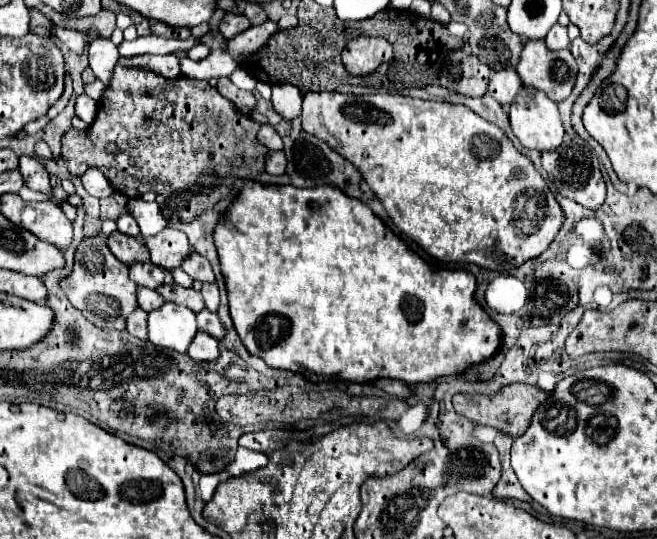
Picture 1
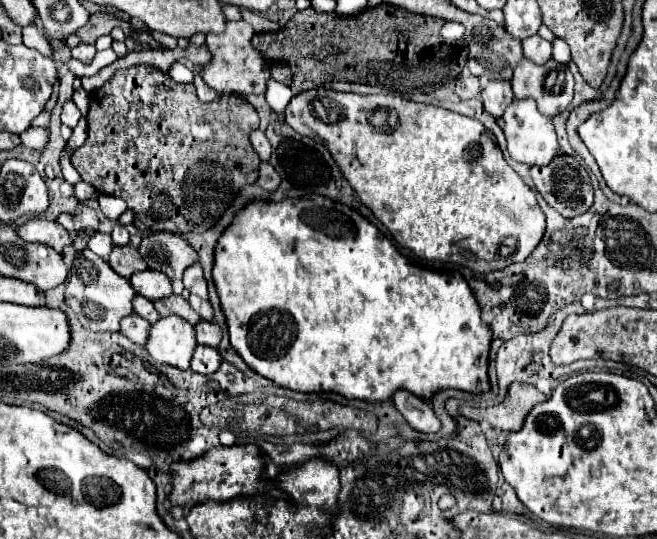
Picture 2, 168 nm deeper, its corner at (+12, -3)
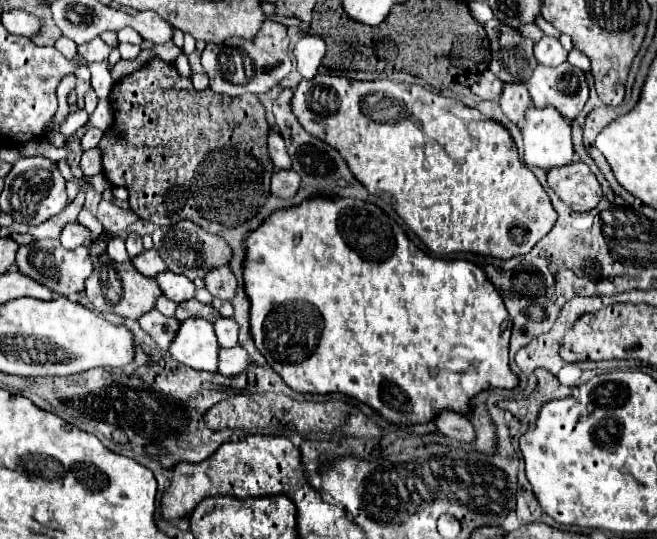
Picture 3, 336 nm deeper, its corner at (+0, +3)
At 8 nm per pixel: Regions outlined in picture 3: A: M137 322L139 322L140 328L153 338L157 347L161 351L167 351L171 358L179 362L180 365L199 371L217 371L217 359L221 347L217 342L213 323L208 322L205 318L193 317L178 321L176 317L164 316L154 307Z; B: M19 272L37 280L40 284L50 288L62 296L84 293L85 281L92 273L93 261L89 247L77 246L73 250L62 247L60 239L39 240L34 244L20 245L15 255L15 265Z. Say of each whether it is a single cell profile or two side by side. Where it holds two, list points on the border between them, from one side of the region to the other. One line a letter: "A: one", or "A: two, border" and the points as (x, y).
A: two, border (180, 321), (173, 336), (167, 350)
B: one

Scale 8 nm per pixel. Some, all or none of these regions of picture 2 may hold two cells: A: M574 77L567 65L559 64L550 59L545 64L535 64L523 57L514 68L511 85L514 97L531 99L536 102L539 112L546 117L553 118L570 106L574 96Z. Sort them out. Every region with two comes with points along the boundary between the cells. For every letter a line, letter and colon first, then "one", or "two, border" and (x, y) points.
A: one

